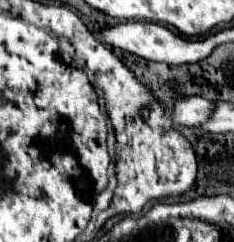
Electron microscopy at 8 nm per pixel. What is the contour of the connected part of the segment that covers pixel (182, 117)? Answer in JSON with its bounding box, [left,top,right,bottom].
[171,95,215,127]

